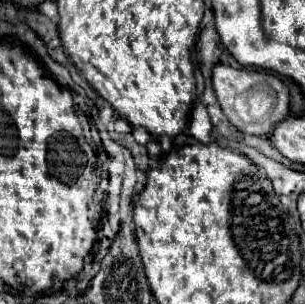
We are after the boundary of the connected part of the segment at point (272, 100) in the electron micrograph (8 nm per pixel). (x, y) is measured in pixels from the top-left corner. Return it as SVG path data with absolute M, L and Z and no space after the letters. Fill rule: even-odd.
M229 65L213 67L213 89L227 119L243 133L269 137L277 123L289 115L289 89L271 73L239 71Z

